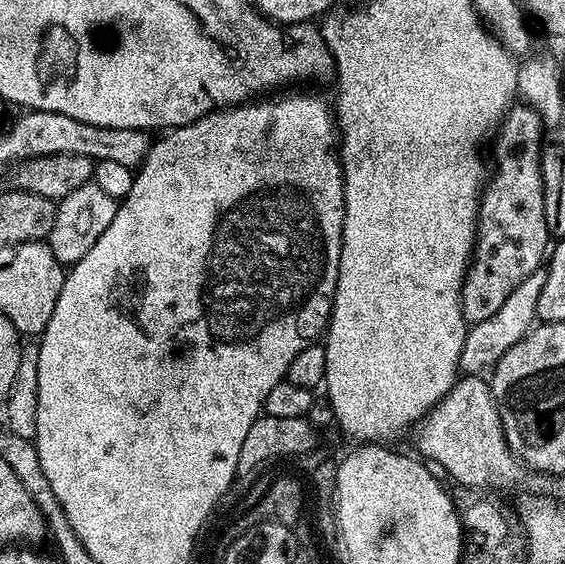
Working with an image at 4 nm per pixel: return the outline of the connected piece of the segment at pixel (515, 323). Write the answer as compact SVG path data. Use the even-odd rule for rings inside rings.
M538 270L531 273L511 294L507 294L507 302L491 314L491 318L483 318L483 322L472 325L466 331L463 350L461 351L460 371L465 374L485 374L490 371L511 346L515 346L523 337L531 331L537 320L537 307L539 306L539 294L543 290L545 281L544 271Z

